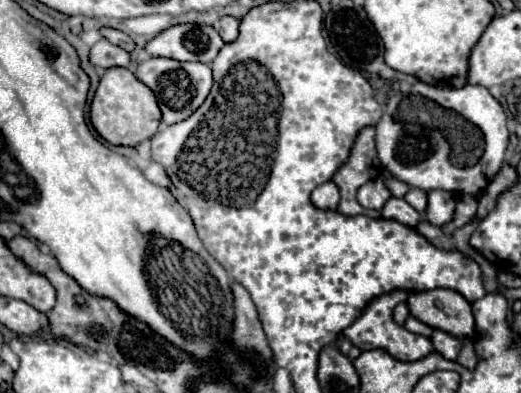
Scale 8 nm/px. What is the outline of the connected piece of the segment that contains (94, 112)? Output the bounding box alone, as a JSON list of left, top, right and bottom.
[91,68,161,146]

